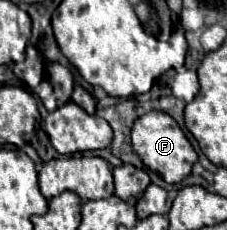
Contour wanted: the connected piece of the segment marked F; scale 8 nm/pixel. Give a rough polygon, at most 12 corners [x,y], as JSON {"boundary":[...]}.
{"boundary":[[152,110],[132,126],[132,146],[168,184],[198,160],[172,116]]}

